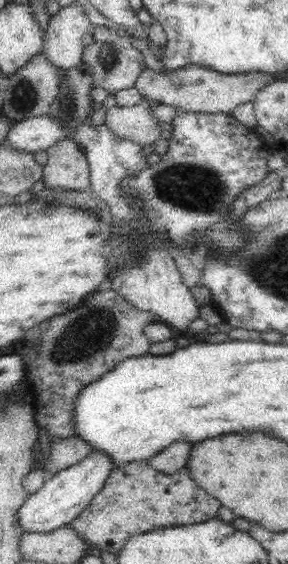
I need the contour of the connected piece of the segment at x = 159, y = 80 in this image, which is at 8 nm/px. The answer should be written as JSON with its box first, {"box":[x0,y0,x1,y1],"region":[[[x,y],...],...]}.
{"box":[133,64,272,114],"region":[[[188,64],[175,71],[163,72],[156,72],[145,67],[133,86],[140,92],[141,99],[173,106],[182,112],[231,114],[237,106],[251,102],[257,92],[270,82],[272,82],[271,76],[261,74],[261,72],[222,74],[195,64]]]}

